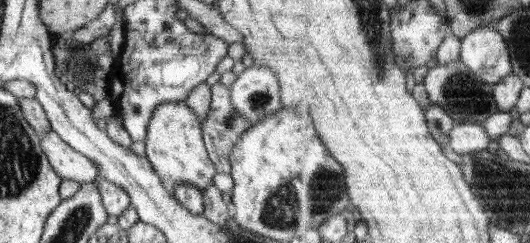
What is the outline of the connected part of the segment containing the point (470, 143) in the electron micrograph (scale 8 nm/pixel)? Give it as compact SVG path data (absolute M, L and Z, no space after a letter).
M484 122L459 123L451 134L451 148L460 155L471 154L489 148L494 142Z

